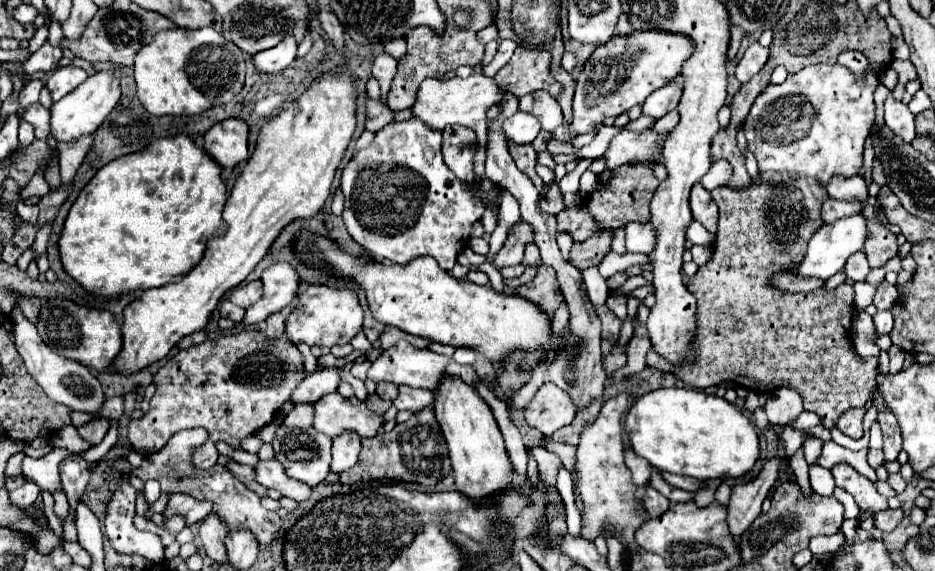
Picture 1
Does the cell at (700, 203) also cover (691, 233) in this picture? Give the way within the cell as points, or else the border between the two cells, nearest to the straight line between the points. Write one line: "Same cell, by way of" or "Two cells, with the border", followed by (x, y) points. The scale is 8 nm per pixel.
Two cells, with the border (694, 221), (698, 221), (700, 224), (702, 224), (702, 226), (704, 226), (704, 228), (706, 228), (706, 230), (710, 232), (710, 234), (715, 234)

